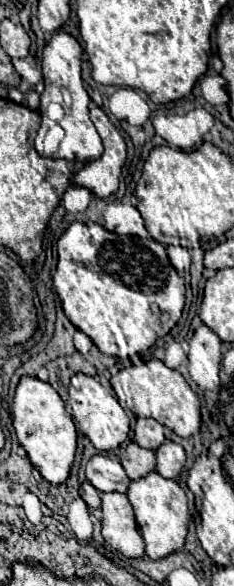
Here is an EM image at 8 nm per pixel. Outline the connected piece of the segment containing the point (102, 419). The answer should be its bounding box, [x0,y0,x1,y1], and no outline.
[69,373,129,451]

